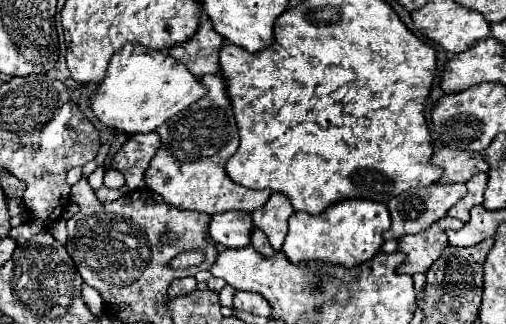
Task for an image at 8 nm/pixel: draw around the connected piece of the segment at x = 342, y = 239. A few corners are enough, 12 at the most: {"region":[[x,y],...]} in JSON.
{"region":[[354,199],[292,213],[292,263],[356,267],[390,227],[384,203]]}

